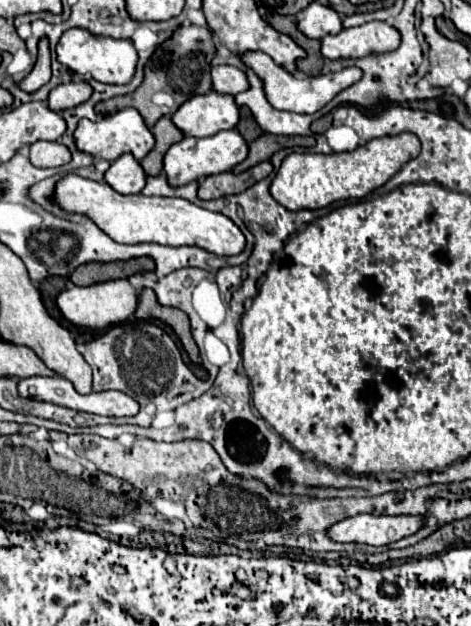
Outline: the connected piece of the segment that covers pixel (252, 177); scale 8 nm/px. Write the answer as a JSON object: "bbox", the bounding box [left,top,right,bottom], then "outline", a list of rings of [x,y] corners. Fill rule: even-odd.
{"bbox":[199,161,273,199],"outline":[[[263,161],[241,175],[227,171],[227,173],[217,173],[217,175],[205,177],[203,183],[199,183],[199,199],[219,199],[225,195],[241,193],[249,185],[265,179],[271,171],[273,171],[273,165],[269,161]]]}

